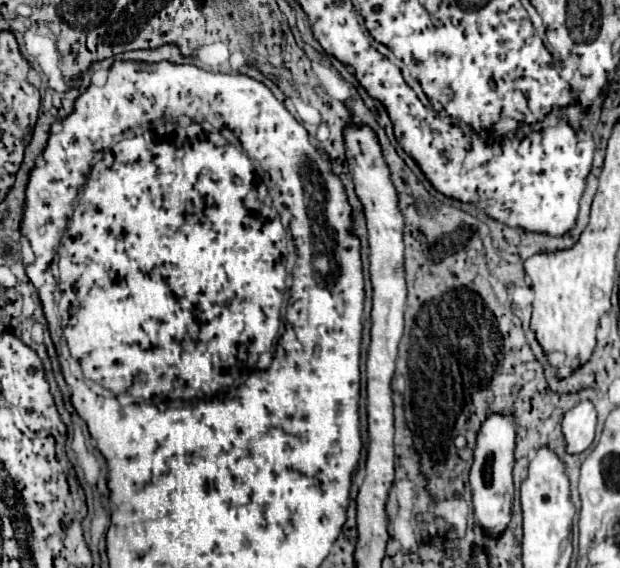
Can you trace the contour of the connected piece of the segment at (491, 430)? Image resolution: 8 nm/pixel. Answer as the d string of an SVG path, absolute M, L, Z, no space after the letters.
M488 414L488 418L480 424L474 448L474 462L470 468L470 486L474 500L474 516L476 522L488 530L492 536L500 534L500 528L512 518L512 500L514 500L514 448L516 448L516 414Z

